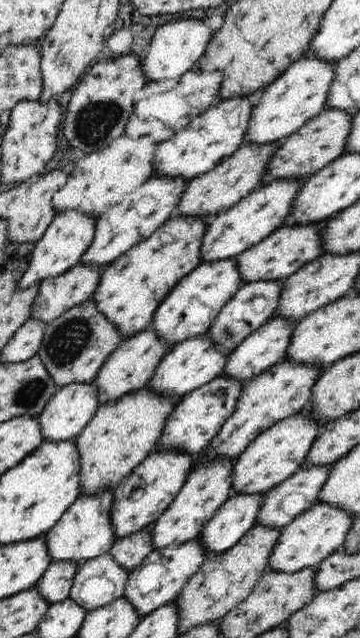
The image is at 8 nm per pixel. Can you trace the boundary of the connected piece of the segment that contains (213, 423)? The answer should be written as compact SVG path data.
M232 376L215 377L208 384L192 390L180 398L172 416L164 426L164 434L160 436L157 450L179 450L198 455L206 449L222 430L228 418L234 414L240 396L245 392L245 382Z

